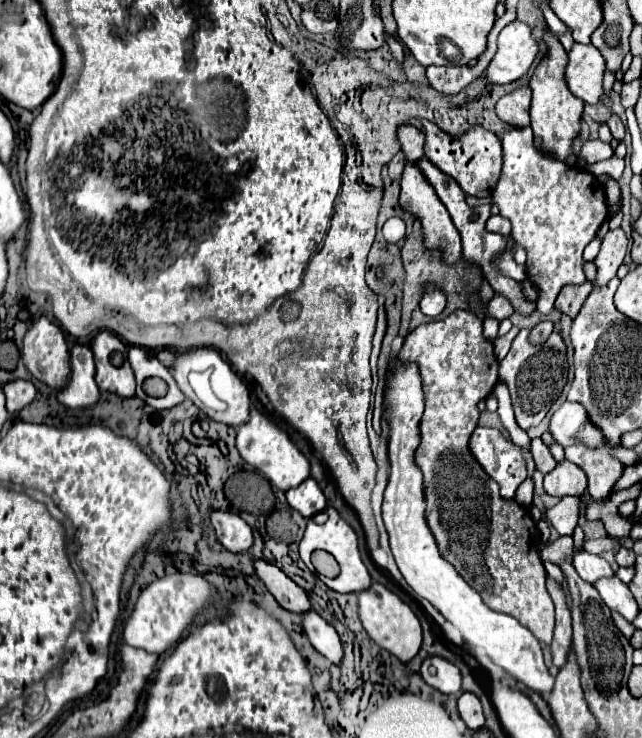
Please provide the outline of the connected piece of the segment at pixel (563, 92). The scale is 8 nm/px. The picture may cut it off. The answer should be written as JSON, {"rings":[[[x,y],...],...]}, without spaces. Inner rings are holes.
{"rings":[[[552,31],[544,33],[544,41],[548,43],[548,55],[540,61],[536,67],[532,79],[530,79],[530,89],[532,89],[532,107],[530,107],[530,117],[532,117],[532,131],[534,131],[534,145],[540,151],[546,151],[546,155],[566,161],[572,155],[572,143],[580,133],[580,121],[582,121],[582,111],[584,103],[582,99],[574,97],[570,89],[566,87],[564,79],[564,69],[566,69],[566,51],[556,39]]]}

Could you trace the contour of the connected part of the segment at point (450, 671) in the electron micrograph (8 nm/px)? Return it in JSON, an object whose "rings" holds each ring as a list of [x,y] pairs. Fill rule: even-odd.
{"rings":[[[426,657],[422,661],[420,675],[430,687],[434,687],[446,695],[460,693],[460,689],[462,689],[462,677],[460,677],[458,667],[442,657]]]}

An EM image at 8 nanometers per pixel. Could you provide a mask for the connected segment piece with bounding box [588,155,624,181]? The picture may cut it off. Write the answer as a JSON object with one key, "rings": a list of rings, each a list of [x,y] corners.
{"rings":[[[612,155],[610,159],[606,159],[606,161],[600,161],[600,163],[594,163],[594,165],[588,165],[588,171],[592,173],[592,175],[596,175],[596,177],[600,177],[600,175],[610,175],[612,179],[620,179],[622,177],[622,171],[624,171],[624,159],[620,159],[620,157],[616,157],[616,155]]]}

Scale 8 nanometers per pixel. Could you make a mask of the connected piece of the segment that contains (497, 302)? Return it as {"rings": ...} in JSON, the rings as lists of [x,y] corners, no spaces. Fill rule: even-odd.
{"rings":[[[495,294],[488,302],[487,311],[490,317],[499,321],[508,318],[514,313],[514,309],[509,300],[498,294]]]}

